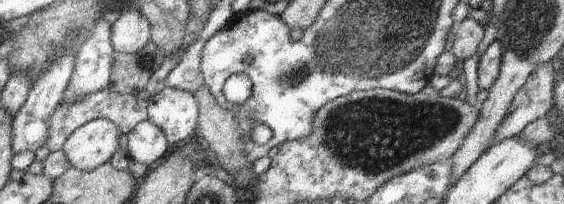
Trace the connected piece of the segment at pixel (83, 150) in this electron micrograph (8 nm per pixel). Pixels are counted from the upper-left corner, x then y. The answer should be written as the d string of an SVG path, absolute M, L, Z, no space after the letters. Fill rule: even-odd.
M99 118L73 131L61 150L74 168L79 171L93 171L110 161L118 150L121 134L114 123Z

